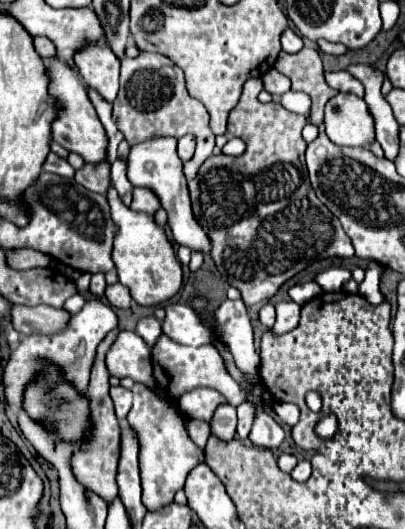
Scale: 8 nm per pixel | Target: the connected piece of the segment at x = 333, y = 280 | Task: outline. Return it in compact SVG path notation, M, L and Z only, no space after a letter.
M329 267L315 275L315 283L321 287L321 291L339 291L343 281L347 281L349 277L351 277L351 273L347 269Z

